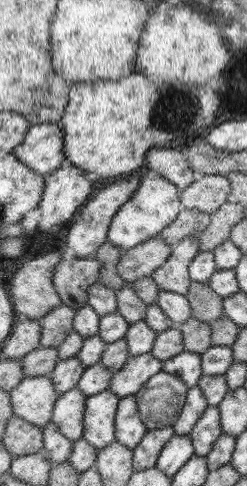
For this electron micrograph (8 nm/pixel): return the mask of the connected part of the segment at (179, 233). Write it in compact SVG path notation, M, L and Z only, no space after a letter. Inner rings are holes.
M181 209L175 220L167 225L158 235L168 245L173 246L184 237L198 235L208 227L211 222L211 214L198 211L198 209Z

